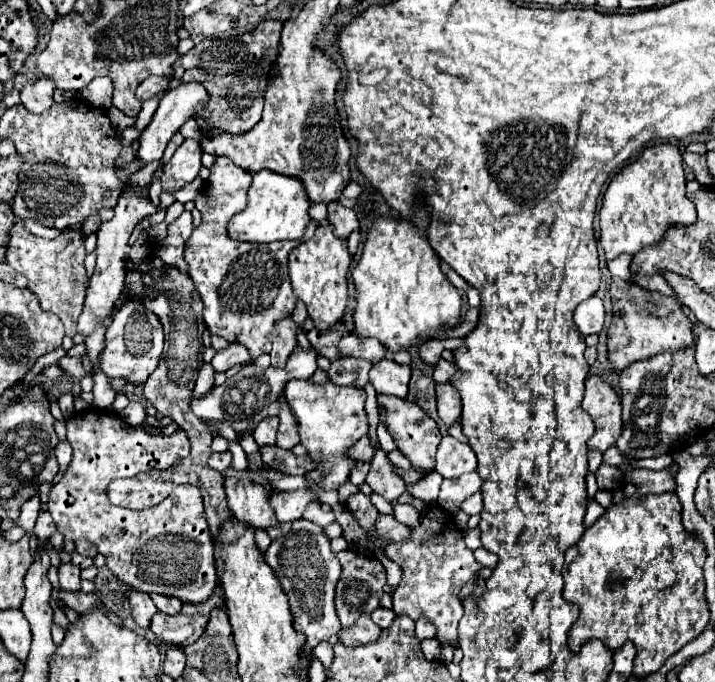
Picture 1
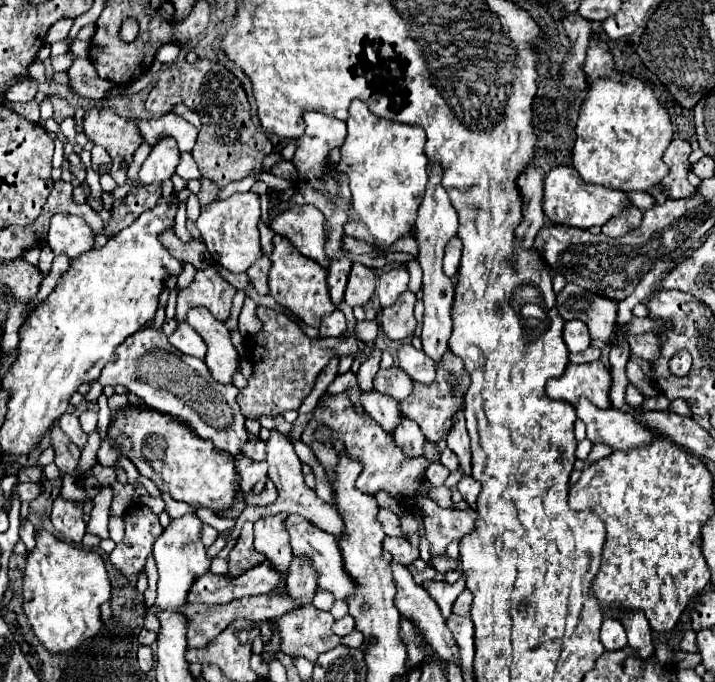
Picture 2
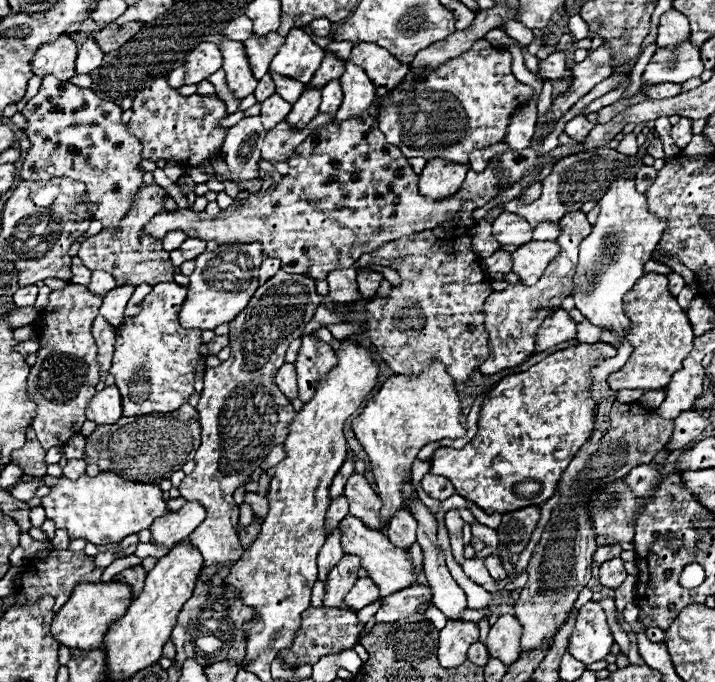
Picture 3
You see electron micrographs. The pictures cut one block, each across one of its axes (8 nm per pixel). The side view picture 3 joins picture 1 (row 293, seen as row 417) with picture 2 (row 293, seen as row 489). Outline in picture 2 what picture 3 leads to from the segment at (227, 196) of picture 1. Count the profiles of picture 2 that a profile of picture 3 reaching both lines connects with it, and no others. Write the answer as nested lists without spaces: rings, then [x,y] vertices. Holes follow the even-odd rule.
[[[208,266],[204,270],[198,270],[192,284],[178,294],[178,306],[176,306],[176,320],[186,322],[186,314],[190,308],[204,306],[208,308],[218,320],[226,320],[232,308],[236,288],[226,282],[216,266]]]

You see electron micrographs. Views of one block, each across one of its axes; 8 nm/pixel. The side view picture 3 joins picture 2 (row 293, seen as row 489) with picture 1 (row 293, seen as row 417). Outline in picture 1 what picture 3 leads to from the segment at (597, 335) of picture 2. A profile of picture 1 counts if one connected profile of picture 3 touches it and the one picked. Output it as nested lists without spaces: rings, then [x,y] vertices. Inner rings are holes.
[[[614,280],[610,286],[612,296],[612,322],[608,326],[608,360],[620,374],[630,364],[648,360],[662,352],[676,352],[690,348],[694,342],[694,324],[682,314],[680,302],[676,298],[666,298],[638,284]]]

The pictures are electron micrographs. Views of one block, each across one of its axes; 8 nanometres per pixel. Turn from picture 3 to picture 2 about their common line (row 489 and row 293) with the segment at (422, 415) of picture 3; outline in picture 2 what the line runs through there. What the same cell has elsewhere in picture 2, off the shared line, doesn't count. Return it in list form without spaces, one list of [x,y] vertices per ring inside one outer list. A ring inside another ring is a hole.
[[[396,268],[396,270],[390,270],[386,274],[382,274],[378,278],[378,300],[380,300],[380,306],[386,308],[386,306],[394,306],[394,302],[398,300],[398,296],[402,292],[408,290],[408,272],[402,270],[402,268]]]

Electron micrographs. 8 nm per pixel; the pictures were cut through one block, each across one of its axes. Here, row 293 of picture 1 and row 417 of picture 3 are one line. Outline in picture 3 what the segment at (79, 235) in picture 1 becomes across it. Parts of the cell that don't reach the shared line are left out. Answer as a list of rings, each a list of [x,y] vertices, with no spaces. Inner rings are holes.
[[[68,284],[48,296],[48,306],[38,316],[36,332],[40,348],[36,352],[38,360],[28,374],[26,394],[36,402],[36,416],[30,426],[44,450],[64,446],[70,436],[80,432],[80,424],[86,420],[84,410],[94,396],[94,386],[98,384],[100,374],[96,346],[90,334],[90,326],[98,316],[100,304],[102,298],[92,294],[86,286]]]

